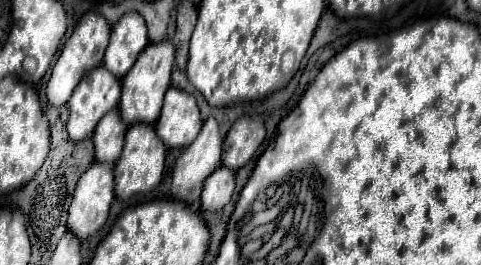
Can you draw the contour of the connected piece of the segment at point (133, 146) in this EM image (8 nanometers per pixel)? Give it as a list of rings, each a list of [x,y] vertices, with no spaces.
[[[143,122],[129,126],[121,158],[115,164],[115,196],[119,200],[127,200],[133,194],[155,188],[161,182],[163,166],[165,166],[165,144],[157,136],[155,128]]]

